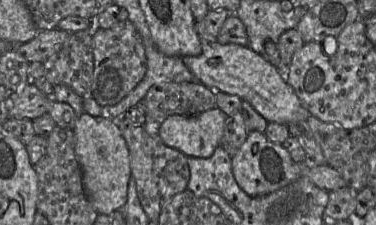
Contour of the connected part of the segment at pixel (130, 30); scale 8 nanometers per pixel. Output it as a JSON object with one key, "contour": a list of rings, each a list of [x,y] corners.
{"contour":[[[130,20],[111,29],[98,29],[92,36],[94,72],[90,97],[101,107],[117,105],[142,81],[147,72],[147,59],[142,39]]]}

